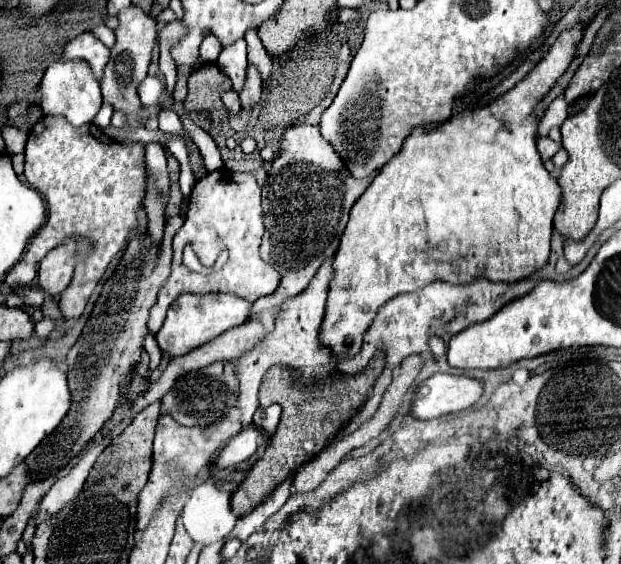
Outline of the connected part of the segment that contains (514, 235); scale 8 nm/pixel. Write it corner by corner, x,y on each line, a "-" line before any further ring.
595,16
585,20
577,44
573,44
573,36
565,32
565,36
545,52
545,60
505,94
485,106
465,108
435,128
415,128
405,140
401,156
389,160
353,204
339,250
333,258
333,284
329,284
325,322
319,332
321,346
329,348
335,358
359,354
363,336
377,310
397,294
419,290
437,280
469,284
477,278
487,278
515,284
547,264
553,216
561,202
561,188
539,158
539,118
535,110
577,58
583,34
593,20

